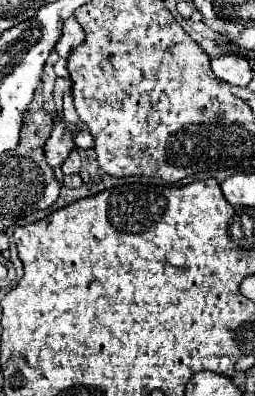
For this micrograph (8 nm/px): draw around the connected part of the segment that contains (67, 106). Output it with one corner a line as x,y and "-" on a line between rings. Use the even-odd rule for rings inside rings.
67,90
67,92
63,94
63,116
65,116
67,122
73,122
73,124
77,124
79,128
85,128
85,124
79,120
79,116
77,116
77,112
75,112
71,90

